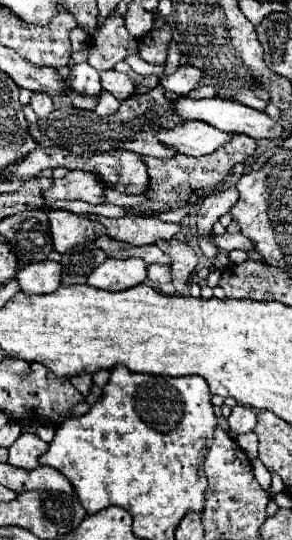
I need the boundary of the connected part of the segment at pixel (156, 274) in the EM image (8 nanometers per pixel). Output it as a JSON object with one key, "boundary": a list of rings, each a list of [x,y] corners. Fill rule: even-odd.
{"boundary":[[[150,264],[148,266],[148,280],[152,282],[152,286],[156,290],[160,290],[162,294],[174,294],[174,286],[172,286],[172,272],[168,266],[162,264]]]}

